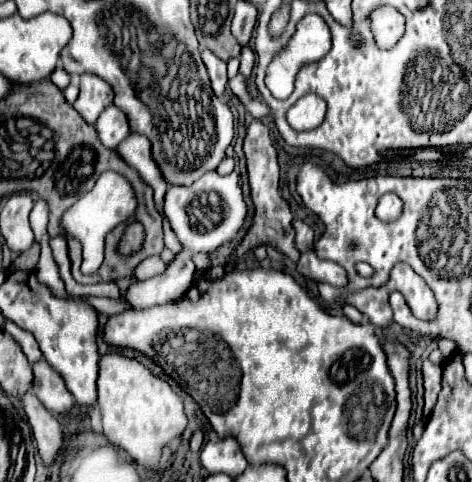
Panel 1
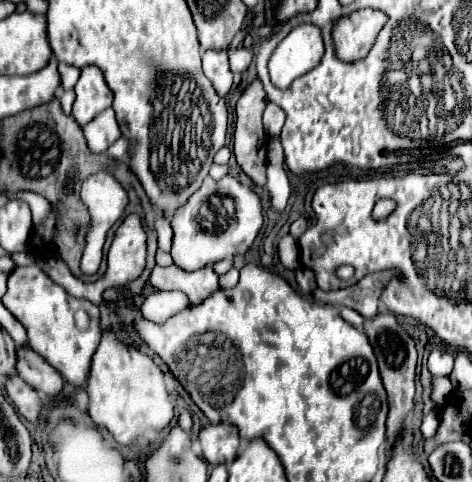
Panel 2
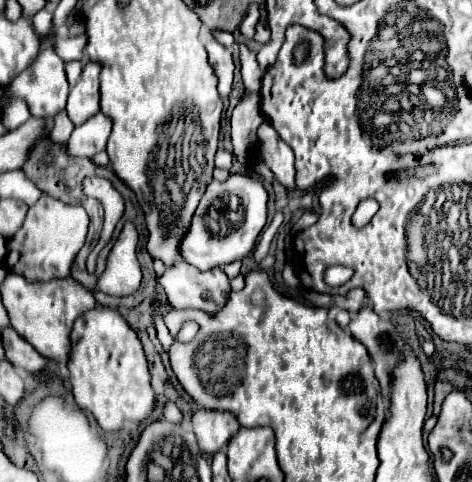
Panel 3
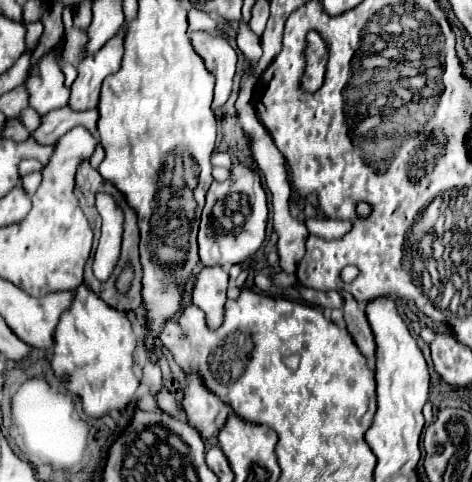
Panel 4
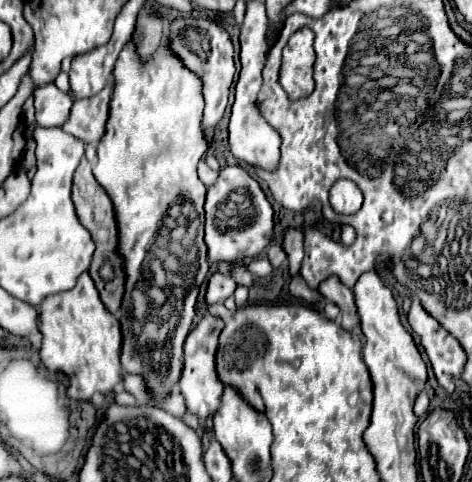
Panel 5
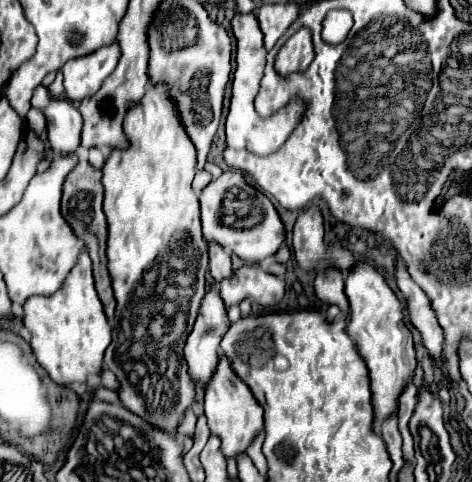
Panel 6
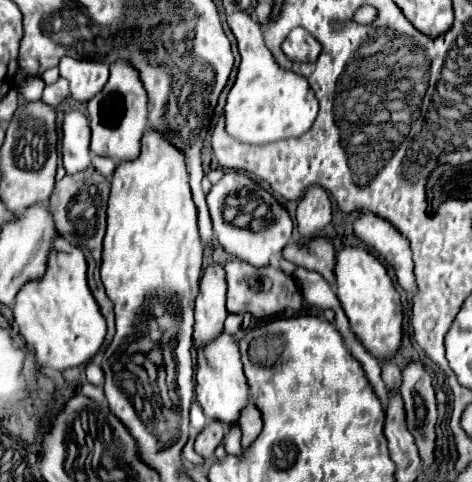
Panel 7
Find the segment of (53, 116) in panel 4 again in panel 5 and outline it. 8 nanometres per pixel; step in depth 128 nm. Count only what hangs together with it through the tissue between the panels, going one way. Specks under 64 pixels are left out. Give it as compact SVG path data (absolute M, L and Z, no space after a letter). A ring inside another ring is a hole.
M112 86L104 88L100 94L92 98L74 100L72 112L64 122L64 130L88 144L98 142L104 136L104 124L108 120L110 92L112 92Z

